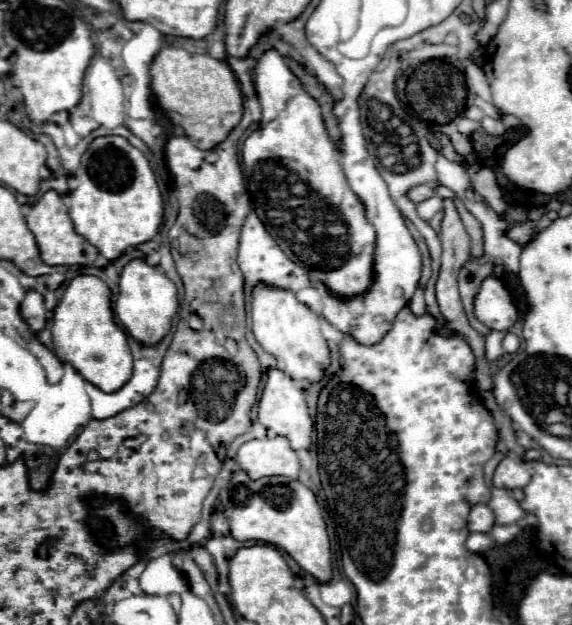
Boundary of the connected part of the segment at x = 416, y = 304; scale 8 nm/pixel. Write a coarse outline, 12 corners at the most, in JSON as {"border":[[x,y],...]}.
{"border":[[418,288],[410,300],[416,316],[426,310],[424,288]]}

